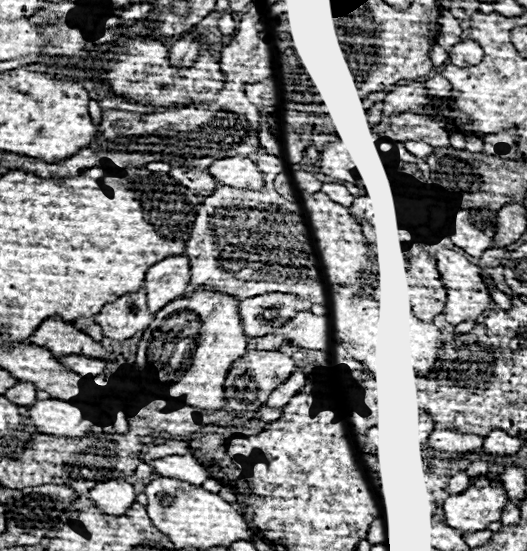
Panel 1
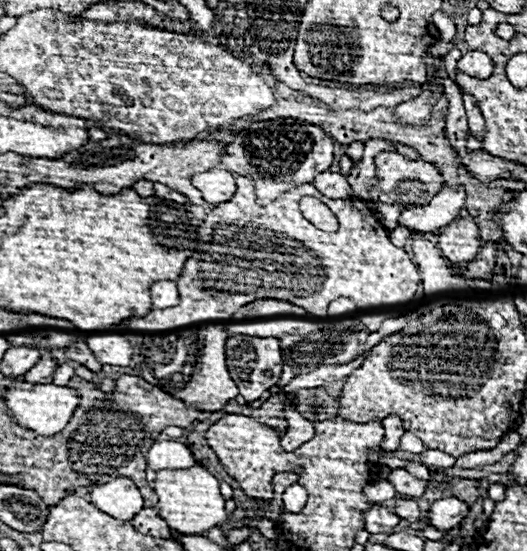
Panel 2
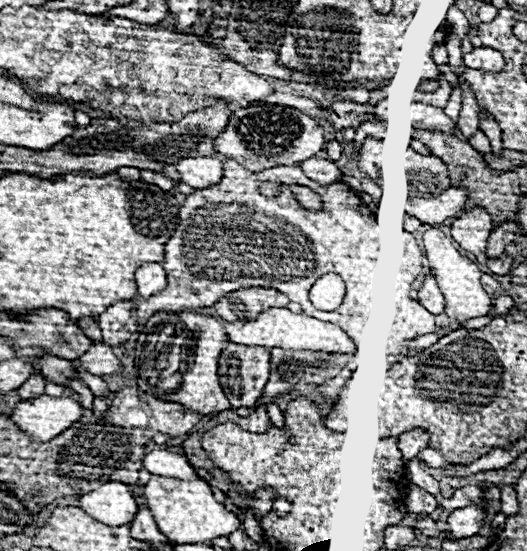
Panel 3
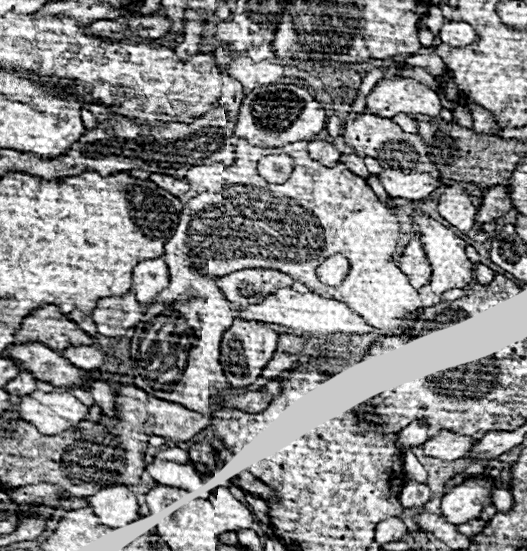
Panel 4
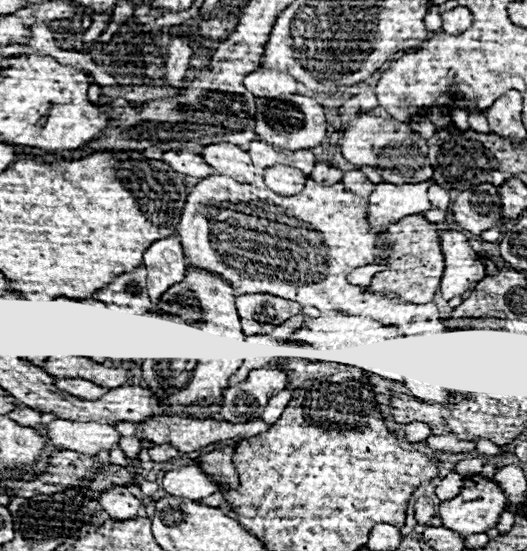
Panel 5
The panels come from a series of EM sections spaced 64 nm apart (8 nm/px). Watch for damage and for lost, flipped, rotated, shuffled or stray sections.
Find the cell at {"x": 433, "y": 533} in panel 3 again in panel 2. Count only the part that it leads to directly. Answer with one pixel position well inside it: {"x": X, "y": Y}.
{"x": 409, "y": 510}

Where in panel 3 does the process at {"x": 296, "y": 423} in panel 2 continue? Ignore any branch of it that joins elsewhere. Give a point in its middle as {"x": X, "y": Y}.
{"x": 276, "y": 417}

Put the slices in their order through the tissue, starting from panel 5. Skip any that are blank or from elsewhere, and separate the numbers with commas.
5, 1, 4, 3, 2

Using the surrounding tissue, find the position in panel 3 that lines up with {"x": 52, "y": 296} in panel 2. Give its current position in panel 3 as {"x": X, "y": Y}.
{"x": 43, "y": 284}

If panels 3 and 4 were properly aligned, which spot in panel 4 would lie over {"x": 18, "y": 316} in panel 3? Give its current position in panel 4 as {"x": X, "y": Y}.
{"x": 11, "y": 309}

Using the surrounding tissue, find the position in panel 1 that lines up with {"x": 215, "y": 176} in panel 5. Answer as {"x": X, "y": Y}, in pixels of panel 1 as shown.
{"x": 227, "y": 189}

